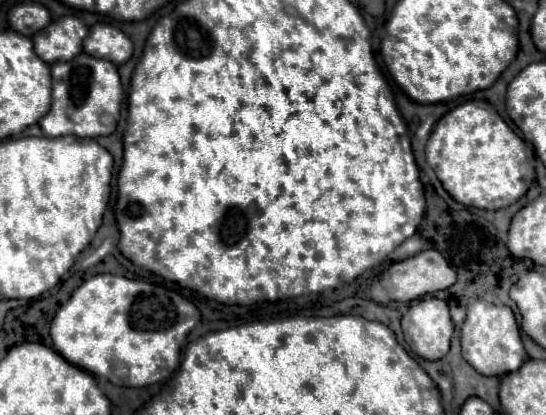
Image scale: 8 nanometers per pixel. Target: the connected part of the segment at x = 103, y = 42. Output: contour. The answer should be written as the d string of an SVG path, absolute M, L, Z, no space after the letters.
M94 24L84 40L84 52L102 60L112 60L118 66L132 56L134 46L122 30L108 24Z

